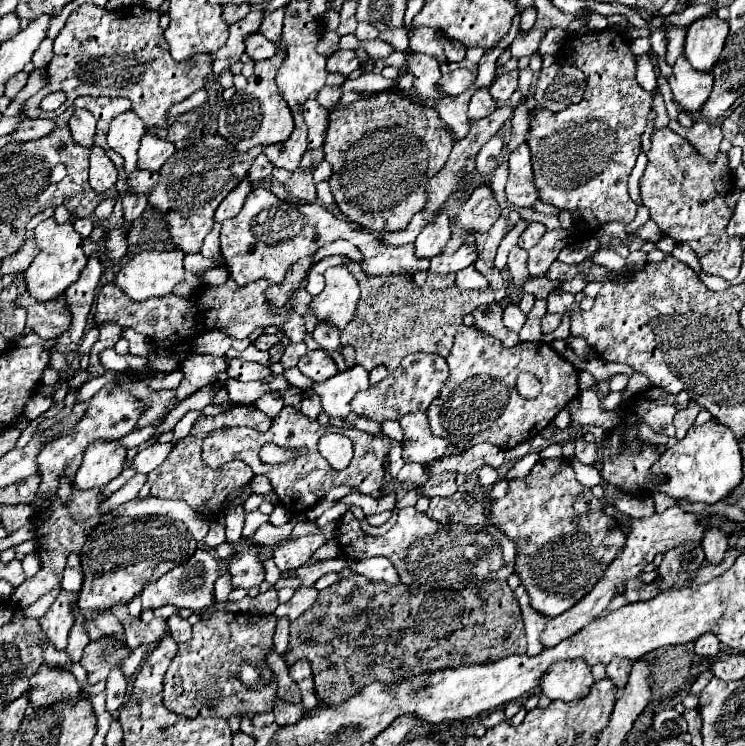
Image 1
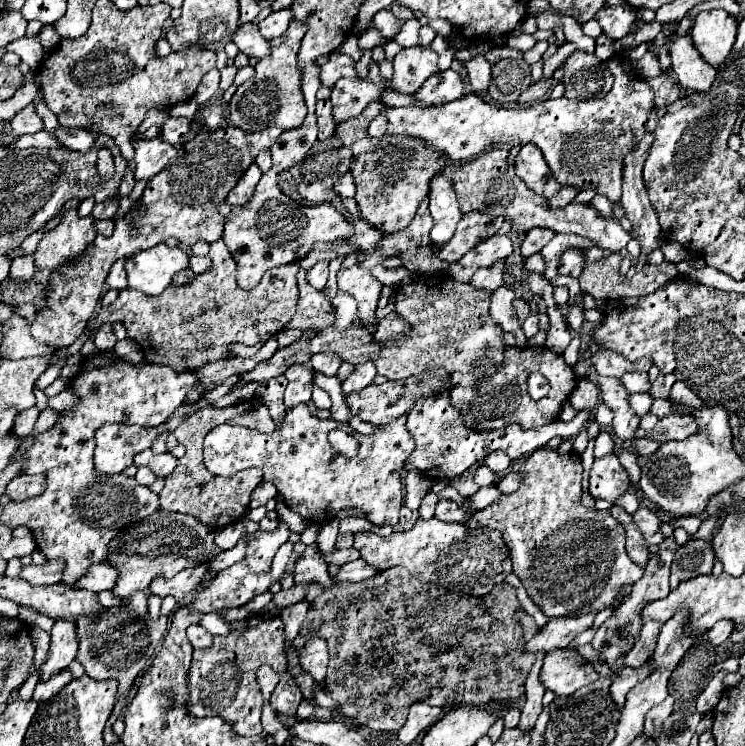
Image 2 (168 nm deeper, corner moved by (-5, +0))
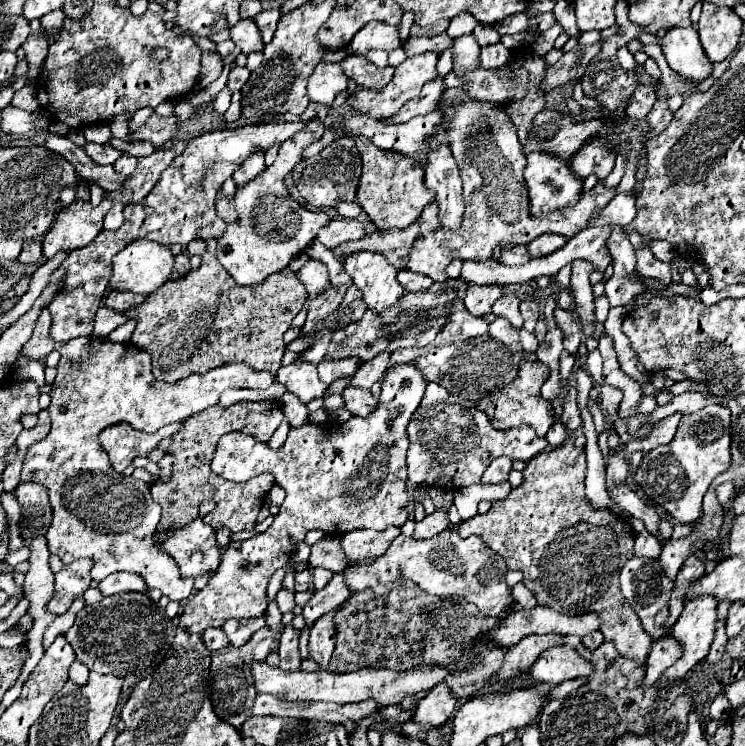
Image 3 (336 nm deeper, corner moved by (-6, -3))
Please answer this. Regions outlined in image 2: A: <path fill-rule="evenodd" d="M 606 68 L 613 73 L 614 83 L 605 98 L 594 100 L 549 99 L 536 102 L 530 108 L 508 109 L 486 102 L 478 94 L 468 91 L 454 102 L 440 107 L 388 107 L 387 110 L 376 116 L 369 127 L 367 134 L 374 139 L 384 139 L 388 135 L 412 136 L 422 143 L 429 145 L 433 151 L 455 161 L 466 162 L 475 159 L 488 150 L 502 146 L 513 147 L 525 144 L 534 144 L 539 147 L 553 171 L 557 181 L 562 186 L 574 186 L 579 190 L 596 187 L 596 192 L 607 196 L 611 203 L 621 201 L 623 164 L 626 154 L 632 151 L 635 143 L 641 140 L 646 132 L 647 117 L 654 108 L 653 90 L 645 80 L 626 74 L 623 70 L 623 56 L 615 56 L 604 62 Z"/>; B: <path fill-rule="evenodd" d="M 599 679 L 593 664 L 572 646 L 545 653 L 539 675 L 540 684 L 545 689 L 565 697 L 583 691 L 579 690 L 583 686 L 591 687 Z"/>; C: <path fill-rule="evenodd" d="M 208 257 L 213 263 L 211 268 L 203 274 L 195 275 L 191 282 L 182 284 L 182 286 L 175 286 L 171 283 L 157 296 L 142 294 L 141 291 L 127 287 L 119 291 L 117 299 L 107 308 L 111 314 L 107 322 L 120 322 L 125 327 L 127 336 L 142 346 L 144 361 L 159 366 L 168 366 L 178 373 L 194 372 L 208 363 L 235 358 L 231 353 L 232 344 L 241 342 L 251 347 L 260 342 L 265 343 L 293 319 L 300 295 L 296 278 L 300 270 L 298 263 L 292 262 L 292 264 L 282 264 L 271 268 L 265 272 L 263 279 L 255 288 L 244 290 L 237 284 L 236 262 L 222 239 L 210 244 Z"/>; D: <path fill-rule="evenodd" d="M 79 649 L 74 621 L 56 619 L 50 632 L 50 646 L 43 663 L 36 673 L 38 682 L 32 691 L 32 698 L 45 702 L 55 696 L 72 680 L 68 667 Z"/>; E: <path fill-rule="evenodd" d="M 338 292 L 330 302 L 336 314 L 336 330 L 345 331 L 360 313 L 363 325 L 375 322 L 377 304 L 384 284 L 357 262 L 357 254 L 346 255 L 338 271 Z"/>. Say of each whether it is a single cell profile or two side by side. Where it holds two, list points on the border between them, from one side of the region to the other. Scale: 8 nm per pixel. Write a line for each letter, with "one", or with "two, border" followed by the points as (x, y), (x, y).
A: one
B: one
C: one
D: two, border (67, 669), (64, 668), (47, 680), (38, 681)
E: two, border (339, 291), (344, 290), (352, 296), (356, 301), (358, 312)

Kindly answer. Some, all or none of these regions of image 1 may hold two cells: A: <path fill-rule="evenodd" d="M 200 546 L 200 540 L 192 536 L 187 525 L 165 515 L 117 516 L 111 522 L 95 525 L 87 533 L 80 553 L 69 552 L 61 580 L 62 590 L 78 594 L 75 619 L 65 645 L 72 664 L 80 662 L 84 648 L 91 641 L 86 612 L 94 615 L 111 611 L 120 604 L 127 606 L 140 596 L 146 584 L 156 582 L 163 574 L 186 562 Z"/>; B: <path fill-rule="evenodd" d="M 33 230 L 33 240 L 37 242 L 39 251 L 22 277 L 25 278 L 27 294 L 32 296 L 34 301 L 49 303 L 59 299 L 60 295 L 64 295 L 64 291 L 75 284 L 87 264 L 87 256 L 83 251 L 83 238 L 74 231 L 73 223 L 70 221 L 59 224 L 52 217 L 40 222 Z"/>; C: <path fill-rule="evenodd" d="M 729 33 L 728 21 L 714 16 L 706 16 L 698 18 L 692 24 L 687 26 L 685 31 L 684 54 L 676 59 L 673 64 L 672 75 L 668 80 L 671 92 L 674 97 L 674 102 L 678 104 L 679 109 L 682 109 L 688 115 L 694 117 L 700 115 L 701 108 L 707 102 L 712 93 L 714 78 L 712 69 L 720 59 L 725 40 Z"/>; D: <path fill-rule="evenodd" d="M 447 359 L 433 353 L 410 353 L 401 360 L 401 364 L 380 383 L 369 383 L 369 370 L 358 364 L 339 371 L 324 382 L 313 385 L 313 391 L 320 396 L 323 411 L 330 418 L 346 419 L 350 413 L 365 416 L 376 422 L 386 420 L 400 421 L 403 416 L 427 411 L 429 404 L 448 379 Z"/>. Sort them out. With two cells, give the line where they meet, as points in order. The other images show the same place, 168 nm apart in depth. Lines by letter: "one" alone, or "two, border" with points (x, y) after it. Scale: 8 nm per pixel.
A: two, border (79, 553), (82, 579), (78, 594)
B: one
C: two, border (683, 54), (684, 58), (697, 71), (708, 71), (710, 73)
D: two, border (370, 386), (360, 391), (350, 401), (352, 411)

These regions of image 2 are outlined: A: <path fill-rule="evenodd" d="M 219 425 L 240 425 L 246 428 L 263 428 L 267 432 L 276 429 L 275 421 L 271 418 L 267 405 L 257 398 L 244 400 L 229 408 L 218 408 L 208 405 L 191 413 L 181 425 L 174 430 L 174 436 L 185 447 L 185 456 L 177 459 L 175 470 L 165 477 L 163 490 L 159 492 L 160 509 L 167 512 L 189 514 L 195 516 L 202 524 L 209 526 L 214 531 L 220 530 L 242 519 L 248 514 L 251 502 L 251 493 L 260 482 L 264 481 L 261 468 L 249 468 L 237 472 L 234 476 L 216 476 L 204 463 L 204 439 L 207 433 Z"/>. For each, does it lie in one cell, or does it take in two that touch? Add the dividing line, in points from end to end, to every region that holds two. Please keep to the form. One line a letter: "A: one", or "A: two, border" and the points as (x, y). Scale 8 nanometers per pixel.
A: one

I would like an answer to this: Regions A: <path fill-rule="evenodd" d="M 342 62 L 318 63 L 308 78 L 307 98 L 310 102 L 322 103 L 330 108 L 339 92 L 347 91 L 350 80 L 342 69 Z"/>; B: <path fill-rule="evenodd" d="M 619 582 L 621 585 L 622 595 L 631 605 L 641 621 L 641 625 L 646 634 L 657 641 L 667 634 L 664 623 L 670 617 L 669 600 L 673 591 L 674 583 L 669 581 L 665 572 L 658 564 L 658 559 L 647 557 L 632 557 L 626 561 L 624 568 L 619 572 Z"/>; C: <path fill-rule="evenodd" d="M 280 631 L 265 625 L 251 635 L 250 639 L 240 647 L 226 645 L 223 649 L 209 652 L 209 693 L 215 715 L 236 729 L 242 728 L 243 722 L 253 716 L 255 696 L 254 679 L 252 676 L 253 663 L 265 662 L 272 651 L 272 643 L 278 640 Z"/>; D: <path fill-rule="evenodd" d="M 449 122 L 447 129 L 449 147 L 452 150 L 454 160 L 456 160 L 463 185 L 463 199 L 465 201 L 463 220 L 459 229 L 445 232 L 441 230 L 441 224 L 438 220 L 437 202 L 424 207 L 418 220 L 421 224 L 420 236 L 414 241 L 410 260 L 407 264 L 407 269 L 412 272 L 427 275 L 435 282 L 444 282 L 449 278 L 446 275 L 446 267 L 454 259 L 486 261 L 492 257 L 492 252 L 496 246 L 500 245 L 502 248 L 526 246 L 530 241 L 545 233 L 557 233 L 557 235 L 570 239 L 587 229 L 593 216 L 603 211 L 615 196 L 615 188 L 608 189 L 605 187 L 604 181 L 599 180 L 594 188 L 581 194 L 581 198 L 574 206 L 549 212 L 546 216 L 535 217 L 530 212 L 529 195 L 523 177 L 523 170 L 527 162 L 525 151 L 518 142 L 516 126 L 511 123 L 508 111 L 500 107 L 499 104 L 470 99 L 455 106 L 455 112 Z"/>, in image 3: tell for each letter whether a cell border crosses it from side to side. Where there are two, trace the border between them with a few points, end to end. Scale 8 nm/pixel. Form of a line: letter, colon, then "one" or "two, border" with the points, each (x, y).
A: one
B: one
C: one
D: one

